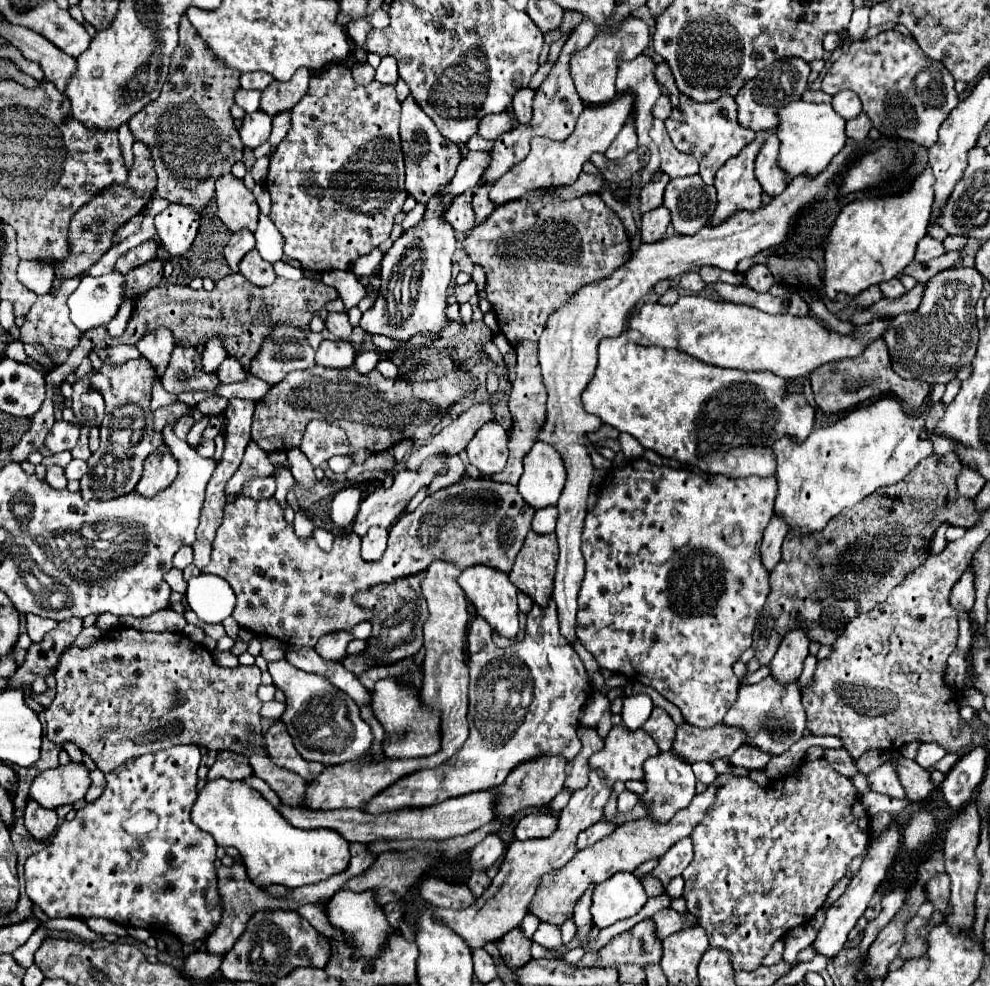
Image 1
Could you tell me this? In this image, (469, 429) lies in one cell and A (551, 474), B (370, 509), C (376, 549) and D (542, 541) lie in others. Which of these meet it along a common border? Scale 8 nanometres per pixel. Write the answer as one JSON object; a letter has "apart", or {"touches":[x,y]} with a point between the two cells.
{"A":"apart","B":{"touches":[425,461]},"C":"apart","D":"apart"}

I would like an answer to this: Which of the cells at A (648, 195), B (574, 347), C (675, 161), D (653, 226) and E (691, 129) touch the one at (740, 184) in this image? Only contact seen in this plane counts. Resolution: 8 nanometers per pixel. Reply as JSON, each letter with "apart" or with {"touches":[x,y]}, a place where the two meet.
{"A":"apart","B":{"touches":[733,213]},"C":"apart","D":"apart","E":{"touches":[731,157]}}

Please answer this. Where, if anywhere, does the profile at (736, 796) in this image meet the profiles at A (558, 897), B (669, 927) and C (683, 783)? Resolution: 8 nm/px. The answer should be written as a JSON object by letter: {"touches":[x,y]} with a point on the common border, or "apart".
{"A":{"touches":[706,814]},"B":{"touches":[694,915]},"C":"apart"}

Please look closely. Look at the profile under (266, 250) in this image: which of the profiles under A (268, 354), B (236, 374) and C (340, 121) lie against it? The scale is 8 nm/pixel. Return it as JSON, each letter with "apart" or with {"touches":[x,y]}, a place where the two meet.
{"A":"apart","B":"apart","C":{"touches":[278,231]}}

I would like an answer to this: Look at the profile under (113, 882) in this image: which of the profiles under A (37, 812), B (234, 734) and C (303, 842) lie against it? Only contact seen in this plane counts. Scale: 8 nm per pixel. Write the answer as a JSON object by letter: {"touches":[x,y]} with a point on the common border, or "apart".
{"A":{"touches":[55,831]},"B":{"touches":[152,752]},"C":{"touches":[198,825]}}

